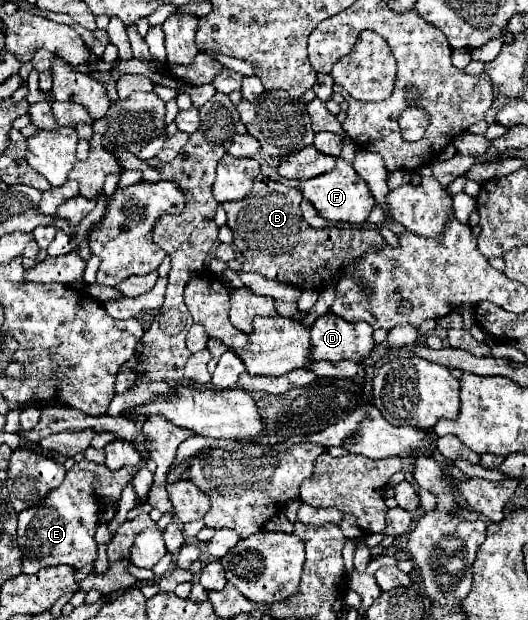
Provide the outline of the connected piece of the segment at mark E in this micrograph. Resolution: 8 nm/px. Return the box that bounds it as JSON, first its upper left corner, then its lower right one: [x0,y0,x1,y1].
[18,460,138,574]

